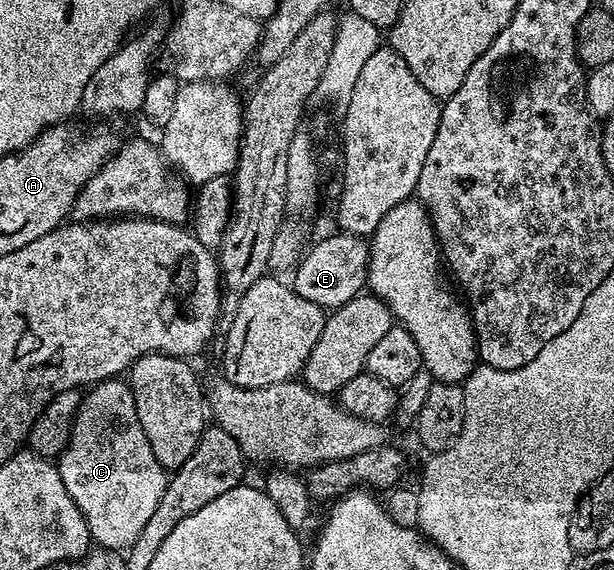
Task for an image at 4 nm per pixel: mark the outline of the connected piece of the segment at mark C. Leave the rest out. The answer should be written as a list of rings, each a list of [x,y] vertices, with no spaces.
[[[111,379],[109,381],[100,381],[87,393],[90,394],[87,397],[83,396],[79,400],[78,411],[74,415],[70,430],[70,441],[66,445],[66,450],[57,458],[58,474],[60,475],[60,479],[64,479],[64,487],[68,491],[68,495],[72,495],[76,507],[80,507],[80,511],[84,515],[84,523],[88,523],[91,542],[95,546],[104,549],[125,551],[130,548],[132,543],[136,543],[136,539],[140,536],[140,531],[144,531],[144,526],[148,523],[148,518],[156,511],[156,507],[160,503],[160,495],[164,495],[164,491],[166,490],[168,471],[156,459],[156,455],[152,455],[152,446],[148,443],[148,435],[144,435],[144,427],[140,427],[140,419],[136,415],[134,396],[132,395],[129,384],[125,380]]]

